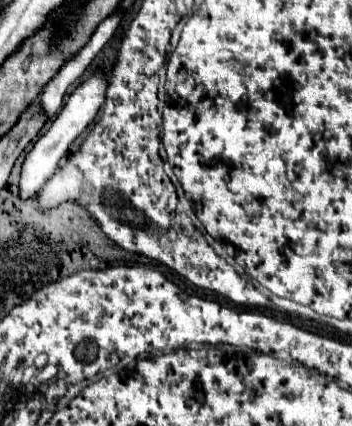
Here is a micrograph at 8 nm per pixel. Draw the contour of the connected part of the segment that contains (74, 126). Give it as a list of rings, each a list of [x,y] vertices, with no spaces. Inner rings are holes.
[[[96,68],[68,98],[66,104],[62,106],[62,110],[58,112],[56,120],[52,122],[52,126],[48,128],[46,134],[42,134],[32,150],[26,154],[24,164],[22,164],[22,174],[20,174],[20,190],[18,190],[18,198],[20,200],[30,200],[38,194],[38,190],[46,184],[46,180],[50,180],[50,176],[56,172],[60,158],[68,152],[68,146],[74,142],[74,138],[94,120],[96,112],[102,108],[104,98],[106,98],[106,88],[108,88],[108,74],[104,68]]]

